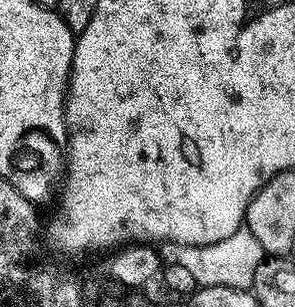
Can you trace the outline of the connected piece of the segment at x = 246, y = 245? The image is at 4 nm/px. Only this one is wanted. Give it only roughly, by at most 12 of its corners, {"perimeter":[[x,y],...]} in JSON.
{"perimeter":[[248,227],[219,243],[160,242],[198,286],[252,290],[265,248]]}

